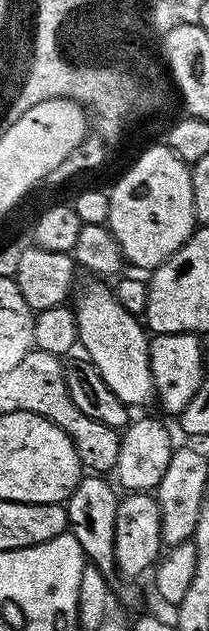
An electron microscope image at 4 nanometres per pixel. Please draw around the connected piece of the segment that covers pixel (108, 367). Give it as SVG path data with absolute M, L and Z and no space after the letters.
M94 282L91 288L86 288L82 292L82 297L76 303L76 322L78 323L78 343L85 359L90 360L100 370L100 378L108 382L108 390L116 394L128 406L134 404L146 404L155 399L154 383L152 382L152 370L150 369L150 342L151 337L144 327L143 321L137 316L128 314L124 306L114 297L113 291L109 287L105 288L105 283Z

